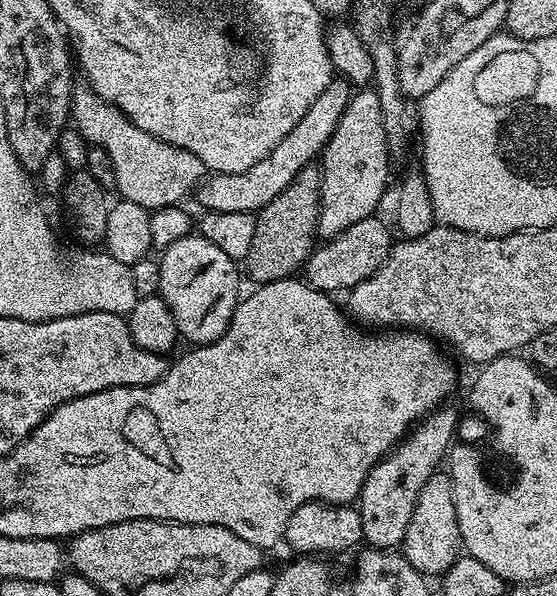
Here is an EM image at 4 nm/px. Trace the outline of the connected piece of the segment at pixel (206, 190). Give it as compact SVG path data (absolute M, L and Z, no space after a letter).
M332 77L325 92L321 92L321 96L317 96L317 100L309 104L305 116L301 116L301 120L297 120L297 124L279 141L278 146L274 146L261 161L253 164L253 168L232 174L212 173L204 177L197 190L202 209L217 212L258 212L262 206L269 204L269 200L273 200L273 196L281 196L287 186L295 183L295 177L302 170L308 169L314 163L311 162L314 158L316 161L320 157L331 133L337 128L352 93L353 86L347 78Z

